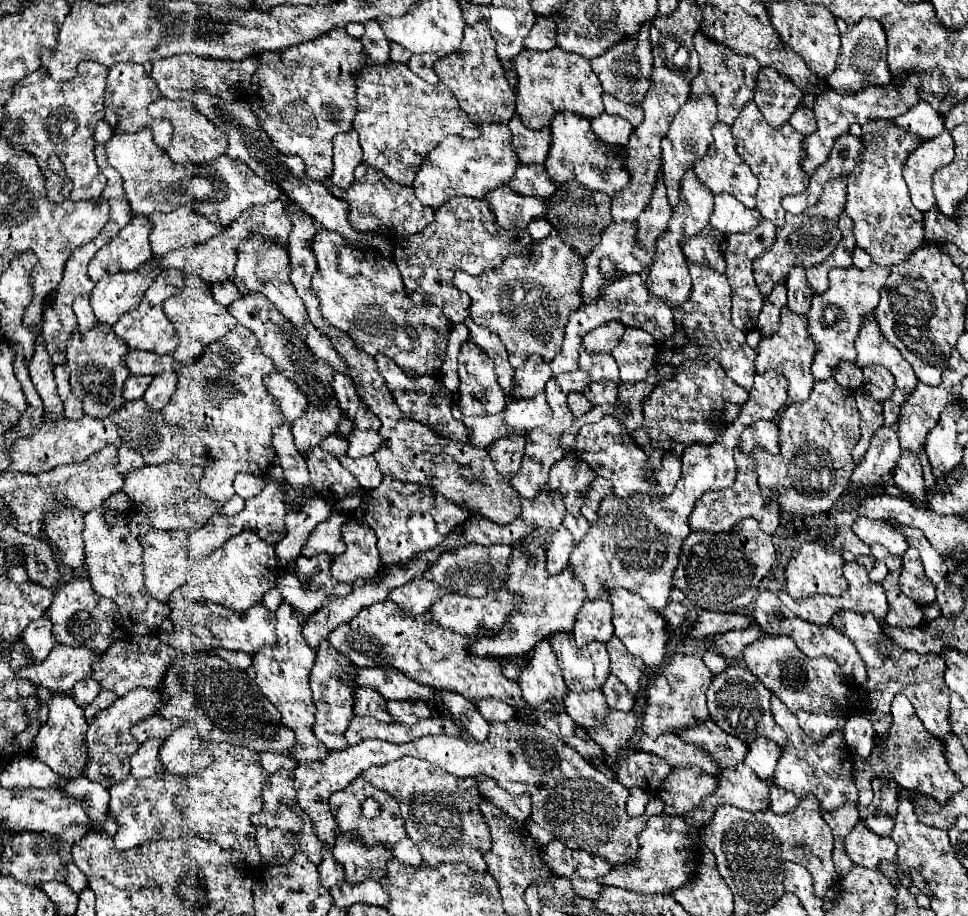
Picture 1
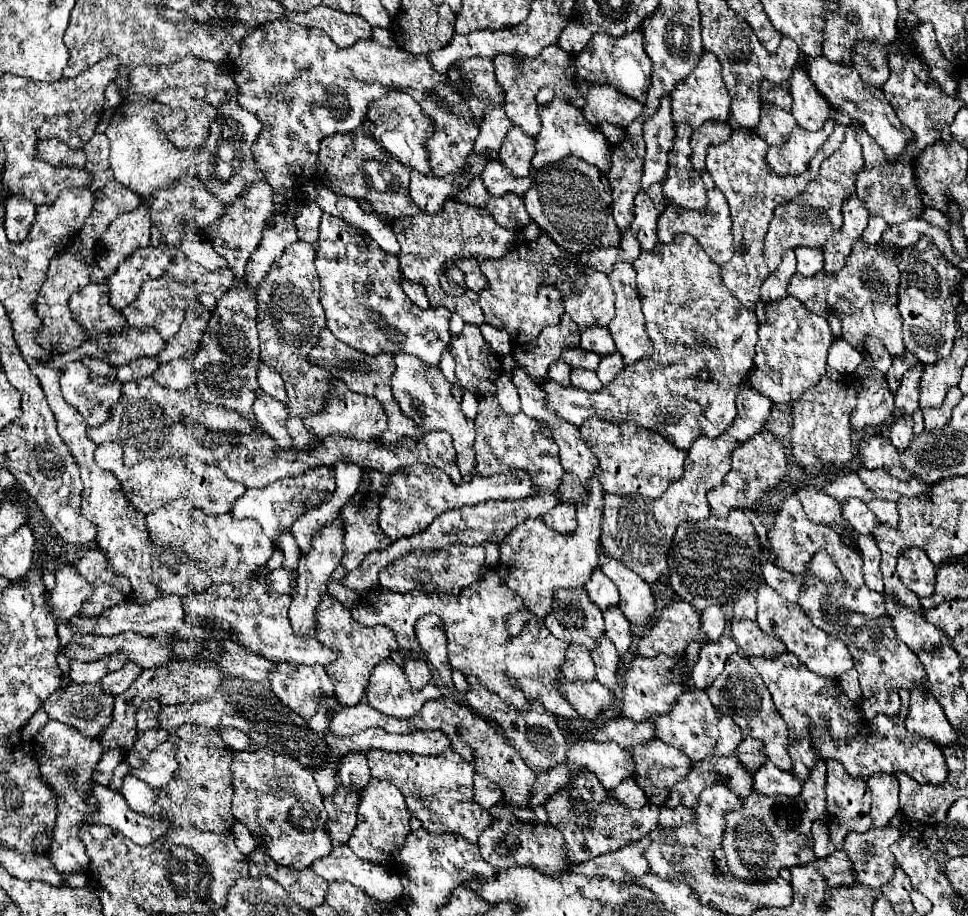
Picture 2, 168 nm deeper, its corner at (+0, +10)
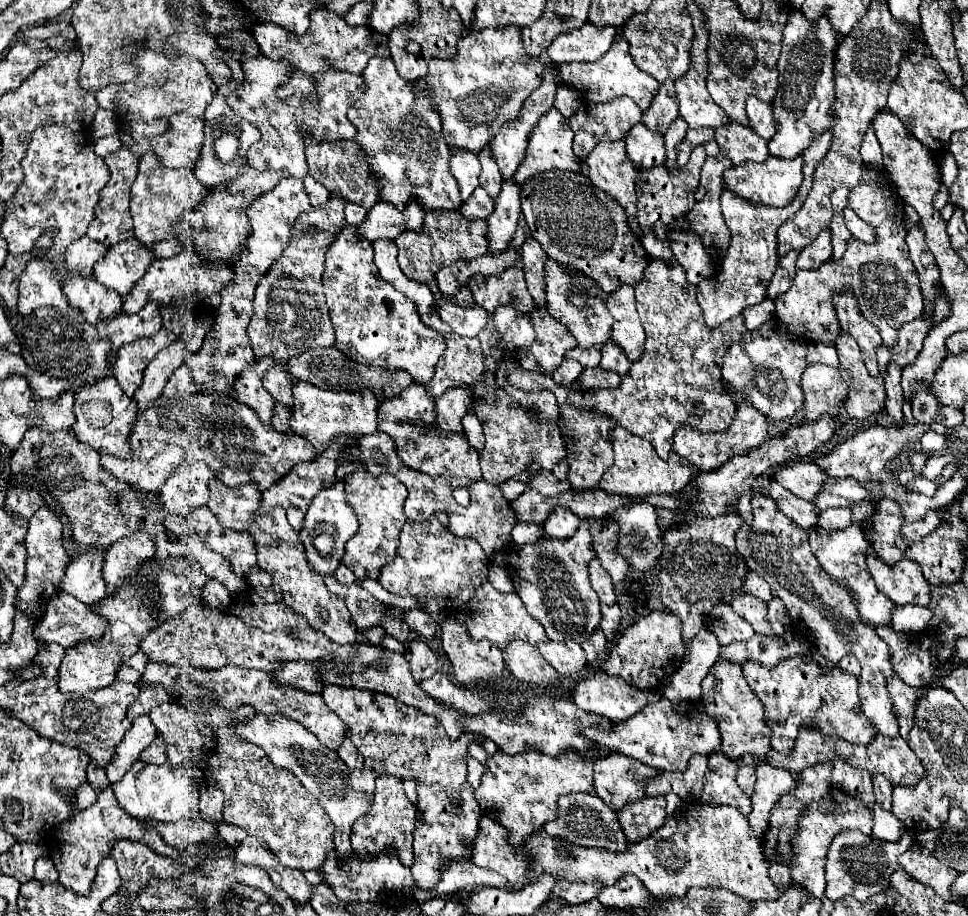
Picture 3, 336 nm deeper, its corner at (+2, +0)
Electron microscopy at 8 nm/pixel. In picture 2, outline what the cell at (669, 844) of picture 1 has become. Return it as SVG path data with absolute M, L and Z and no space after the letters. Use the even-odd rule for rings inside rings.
M650 835L642 837L640 841L636 841L632 845L618 849L616 853L608 853L608 855L600 855L590 861L584 861L578 867L574 867L572 871L578 875L586 875L586 877L602 875L602 877L610 877L614 881L642 879L644 875L650 875L648 861L644 859L644 851L646 851L648 843L650 843Z

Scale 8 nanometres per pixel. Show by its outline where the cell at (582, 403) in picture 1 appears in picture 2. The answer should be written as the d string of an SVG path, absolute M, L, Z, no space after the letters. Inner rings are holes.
M574 369L572 371L572 387L580 387L584 391L600 391L602 383L598 381L594 371L586 371L586 369Z

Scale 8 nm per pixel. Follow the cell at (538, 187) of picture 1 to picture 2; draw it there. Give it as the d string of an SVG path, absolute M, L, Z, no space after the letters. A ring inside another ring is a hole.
M500 159L488 161L484 171L482 171L482 181L488 189L490 195L506 195L510 191L514 191L516 195L524 195L528 191L528 187L532 187L532 177L524 177L524 179L516 179L508 167L504 167L504 163L500 163Z

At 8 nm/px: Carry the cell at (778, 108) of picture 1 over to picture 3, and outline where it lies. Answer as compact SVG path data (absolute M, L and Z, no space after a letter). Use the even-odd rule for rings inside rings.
M748 97L746 115L750 119L750 129L754 133L758 133L762 139L770 141L770 137L776 133L776 121L772 115L772 105L764 103L756 97Z

